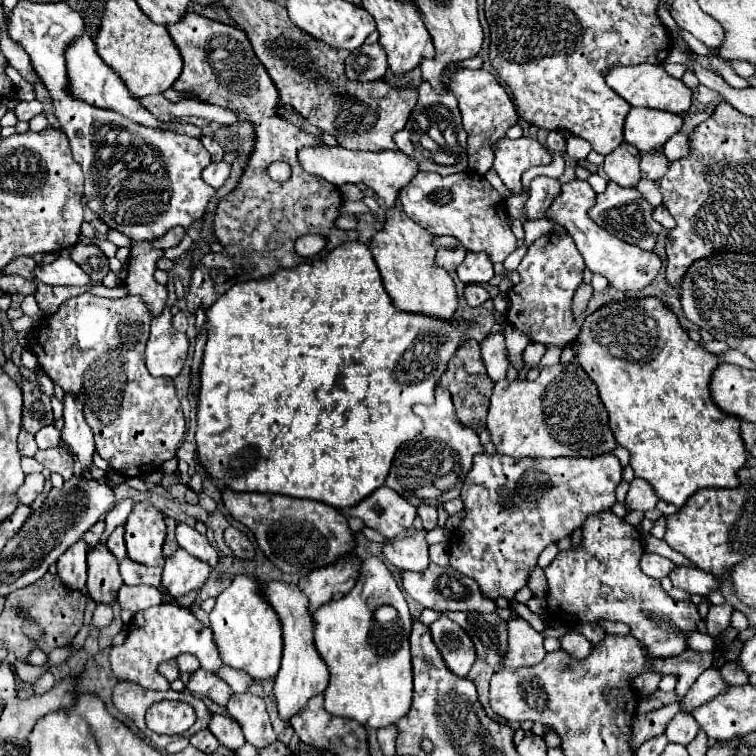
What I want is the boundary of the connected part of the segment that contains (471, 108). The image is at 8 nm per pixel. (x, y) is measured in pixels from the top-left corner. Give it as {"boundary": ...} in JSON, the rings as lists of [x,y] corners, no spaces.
{"boundary":[[[458,69],[454,79],[450,81],[450,91],[458,99],[458,107],[464,121],[464,131],[468,133],[468,165],[472,171],[484,175],[494,161],[492,145],[506,135],[506,129],[516,125],[518,115],[512,99],[504,91],[504,87],[496,81],[496,77],[484,69]]]}

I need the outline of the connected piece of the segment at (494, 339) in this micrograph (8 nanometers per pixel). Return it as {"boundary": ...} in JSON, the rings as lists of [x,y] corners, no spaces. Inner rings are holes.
{"boundary":[[[494,333],[492,337],[482,341],[482,361],[486,367],[486,375],[498,383],[506,377],[508,371],[508,361],[506,361],[506,345],[504,345],[504,335]]]}

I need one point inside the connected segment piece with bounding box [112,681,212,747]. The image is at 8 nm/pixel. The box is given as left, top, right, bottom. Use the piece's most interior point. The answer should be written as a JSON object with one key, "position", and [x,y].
{"position":[133,700]}

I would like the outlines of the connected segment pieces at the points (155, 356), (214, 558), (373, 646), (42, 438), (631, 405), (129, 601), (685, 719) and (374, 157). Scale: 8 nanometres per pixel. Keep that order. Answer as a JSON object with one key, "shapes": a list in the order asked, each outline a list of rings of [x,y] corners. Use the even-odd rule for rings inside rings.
{"shapes":[[[[164,309],[152,317],[150,339],[146,345],[146,367],[156,377],[176,377],[188,353],[188,337],[172,327],[172,313]]],[[[178,523],[176,541],[178,541],[178,545],[182,549],[186,549],[188,553],[192,553],[194,557],[208,561],[210,565],[218,563],[218,551],[210,545],[210,541],[206,539],[206,535],[200,535],[194,527],[190,527],[186,523]]],[[[376,557],[364,561],[354,589],[342,599],[322,605],[314,613],[314,621],[314,643],[330,669],[330,683],[324,691],[324,709],[330,715],[356,719],[360,725],[374,729],[404,717],[412,703],[412,615],[404,593],[388,567]],[[380,605],[392,605],[398,611],[398,619],[386,625],[376,623],[374,611]]],[[[48,425],[44,429],[40,429],[36,433],[36,443],[40,449],[48,449],[48,447],[56,447],[60,439],[60,431],[54,425]]],[[[642,297],[602,305],[584,319],[576,347],[578,365],[598,387],[618,445],[628,449],[632,455],[630,467],[636,477],[654,487],[662,501],[682,507],[686,499],[702,487],[738,485],[736,471],[744,467],[748,455],[740,439],[740,423],[736,417],[716,409],[708,389],[710,375],[720,359],[688,337],[676,313],[670,311],[664,301],[658,297]]],[[[122,585],[118,591],[118,603],[122,609],[130,609],[132,613],[138,613],[146,607],[162,603],[162,593],[156,587],[128,587]]],[[[678,713],[666,727],[666,737],[670,743],[688,745],[696,737],[700,725],[690,713]]],[[[308,147],[308,149],[300,149],[298,153],[298,161],[304,167],[304,171],[318,175],[326,181],[330,181],[332,185],[340,187],[344,183],[356,183],[356,185],[366,185],[370,187],[384,205],[392,207],[396,205],[398,193],[404,185],[408,185],[418,169],[418,163],[408,157],[402,151],[384,151],[384,153],[364,153],[364,151],[348,151],[344,147]]]]}

